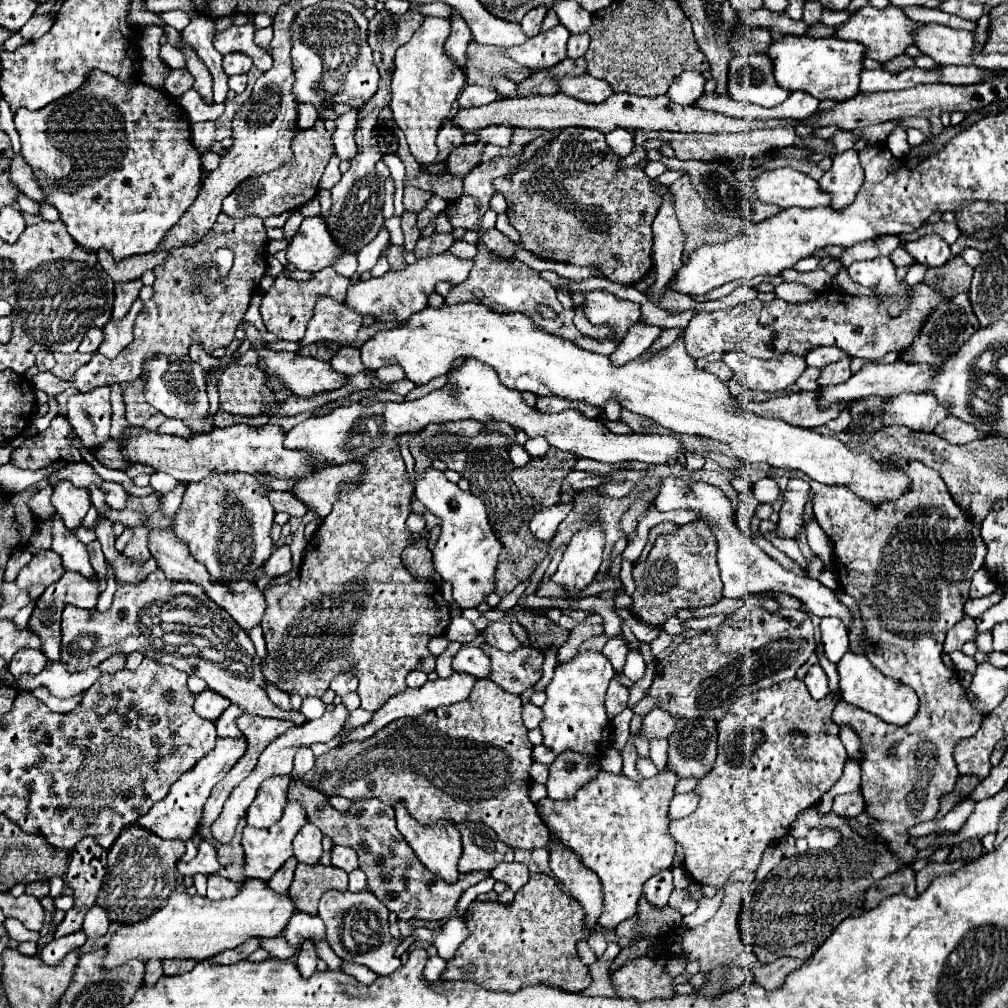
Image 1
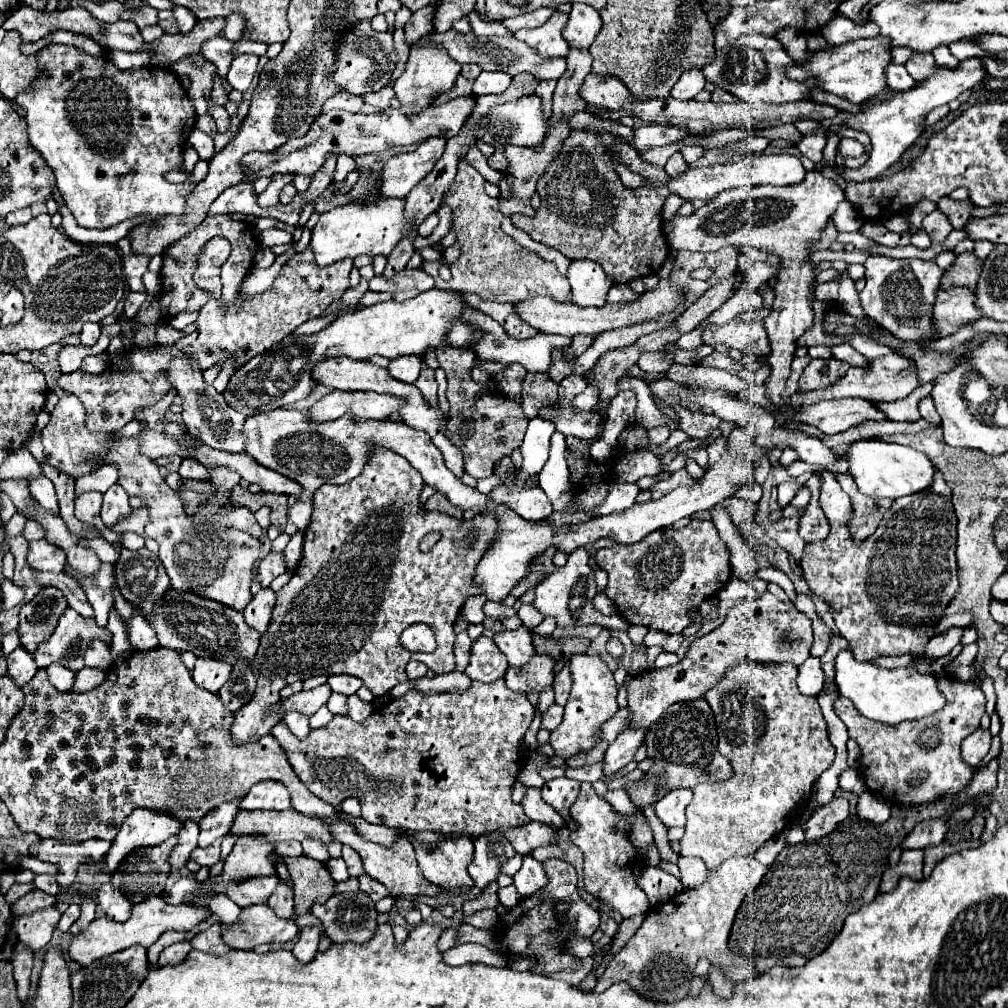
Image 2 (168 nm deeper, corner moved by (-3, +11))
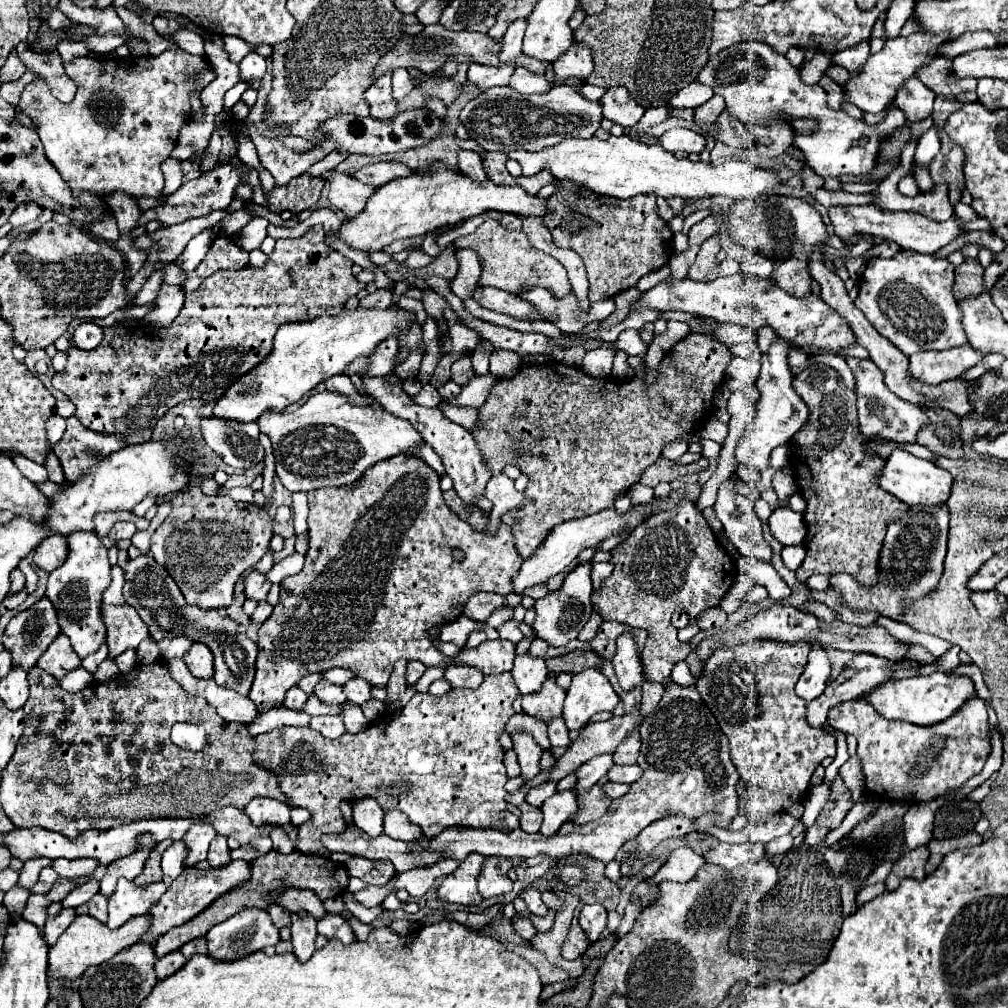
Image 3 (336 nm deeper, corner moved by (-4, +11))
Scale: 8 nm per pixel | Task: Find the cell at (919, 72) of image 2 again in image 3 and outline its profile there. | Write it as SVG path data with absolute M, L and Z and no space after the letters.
M940 57L940 61L932 61L928 69L920 69L918 79L936 95L944 95L944 97L956 97L958 93L974 91L978 83L976 79L962 79L960 83L952 79L952 61L946 57Z

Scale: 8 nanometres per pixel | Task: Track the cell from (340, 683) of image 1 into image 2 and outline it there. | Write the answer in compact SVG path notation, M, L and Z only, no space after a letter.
M331 675L327 683L331 685L333 691L343 693L343 695L353 695L363 685L363 681L359 681L357 677L351 677L351 675Z

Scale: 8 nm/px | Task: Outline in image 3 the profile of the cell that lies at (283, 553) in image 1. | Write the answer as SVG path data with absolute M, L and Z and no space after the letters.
M250 571L248 577L244 579L244 595L246 595L246 599L264 601L268 591L270 591L270 583L268 583L266 575L262 575L258 571Z

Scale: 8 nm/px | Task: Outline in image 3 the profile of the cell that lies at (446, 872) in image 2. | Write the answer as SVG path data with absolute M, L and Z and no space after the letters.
M466 857L466 861L460 863L460 867L450 873L438 887L438 897L450 903L458 905L480 905L482 897L476 889L476 877L480 875L484 865L484 857Z

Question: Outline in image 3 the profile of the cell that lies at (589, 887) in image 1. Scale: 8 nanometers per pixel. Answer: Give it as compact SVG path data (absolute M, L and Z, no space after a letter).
M514 731L512 733L512 743L514 743L514 751L518 755L518 763L522 767L522 775L526 777L526 785L532 785L532 781L538 777L538 761L542 755L540 745L534 741L534 737L526 731Z

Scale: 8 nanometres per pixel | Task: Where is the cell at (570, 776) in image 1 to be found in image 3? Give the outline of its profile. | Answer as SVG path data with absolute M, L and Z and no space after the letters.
M562 791L552 795L544 805L542 805L542 813L544 813L544 821L540 827L540 833L544 837L554 835L562 823L566 823L566 819L570 815L574 815L578 811L578 803L576 803L576 795L572 791Z

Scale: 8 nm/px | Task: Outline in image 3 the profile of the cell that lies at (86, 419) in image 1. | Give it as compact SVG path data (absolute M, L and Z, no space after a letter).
M120 549L118 567L124 571L126 579L124 597L128 597L128 605L132 605L142 617L142 621L148 625L152 639L160 641L184 635L196 643L202 641L214 655L214 681L218 685L232 687L240 695L250 691L256 671L258 645L242 631L242 627L236 621L232 621L220 609L200 609L196 605L188 605L174 579L150 555L130 559L128 553Z

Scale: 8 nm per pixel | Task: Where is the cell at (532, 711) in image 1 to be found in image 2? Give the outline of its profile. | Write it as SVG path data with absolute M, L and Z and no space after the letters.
M553 703L553 705L543 713L541 719L543 719L543 721L541 721L541 727L547 729L547 731L553 731L553 729L559 725L559 721L563 719L563 707L557 705L557 703Z

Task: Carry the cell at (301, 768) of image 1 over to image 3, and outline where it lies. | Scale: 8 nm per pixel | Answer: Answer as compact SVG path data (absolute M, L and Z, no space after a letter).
M294 685L294 687L288 689L284 701L286 701L286 705L288 705L292 711L300 711L302 705L306 703L306 699L308 699L308 695L306 695L298 685Z

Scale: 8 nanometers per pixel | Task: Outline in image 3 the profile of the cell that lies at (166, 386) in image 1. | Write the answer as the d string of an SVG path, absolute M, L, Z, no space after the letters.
M210 417L200 423L206 445L230 467L250 469L264 459L264 447L258 441L260 429L256 423L236 425L234 421L212 421Z

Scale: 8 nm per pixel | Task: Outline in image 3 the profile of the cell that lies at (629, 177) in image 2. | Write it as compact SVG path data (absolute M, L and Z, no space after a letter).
M610 135L608 139L598 139L598 137L590 137L590 139L564 139L562 143L554 145L554 147L546 147L542 151L512 151L508 153L510 159L516 159L522 167L522 175L524 177L530 177L530 175L536 175L538 171L542 169L548 169L552 173L554 179L566 179L566 181L572 181L580 187L586 187L588 191L594 191L598 195L610 195L610 197L616 197L616 199L630 199L634 195L640 195L640 193L654 193L654 195L660 195L660 197L692 197L692 199L710 199L710 197L720 197L720 195L726 195L726 197L734 197L734 199L754 199L756 195L760 195L762 191L766 189L774 189L776 193L780 195L786 195L790 193L792 189L784 187L774 171L766 171L766 169L760 169L756 167L754 163L750 161L726 161L724 165L706 165L702 161L688 161L688 159L676 159L670 151L666 151L660 143L654 143L654 145L646 145L634 137L628 137L628 135L620 135L620 137L614 137Z

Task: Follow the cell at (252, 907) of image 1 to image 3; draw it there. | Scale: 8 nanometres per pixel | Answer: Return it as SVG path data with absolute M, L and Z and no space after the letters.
M78 915L70 923L70 927L58 937L58 941L50 947L48 973L52 979L58 979L58 981L74 981L74 979L82 977L88 967L102 965L102 963L110 961L116 953L120 953L124 947L138 943L140 933L144 933L144 929L148 929L148 917L146 915L132 917L130 921L126 921L118 929L108 929L106 925L102 925L100 921L96 921L90 915Z

